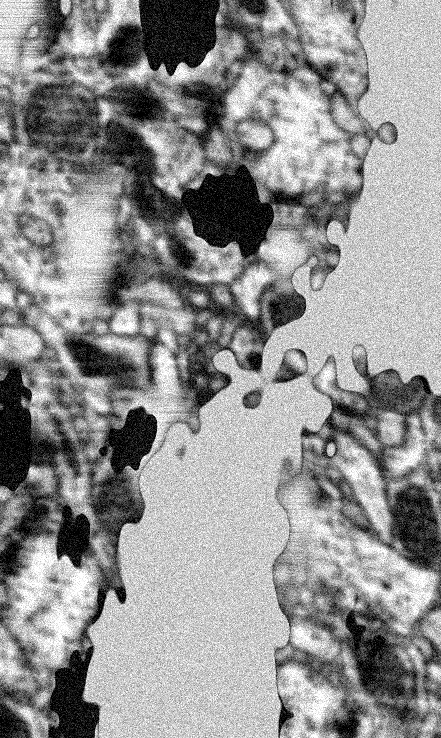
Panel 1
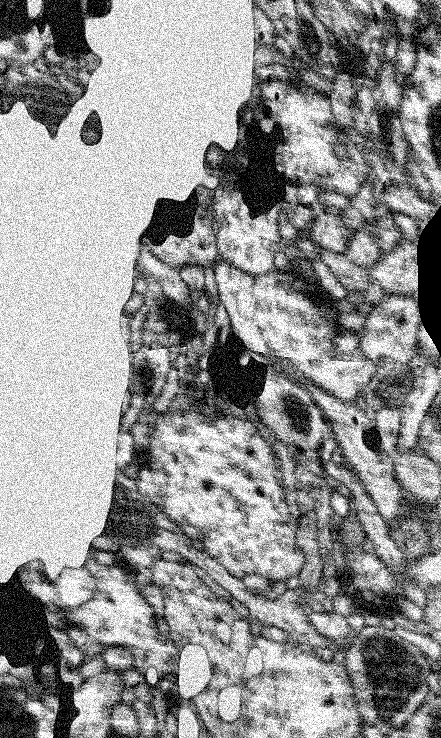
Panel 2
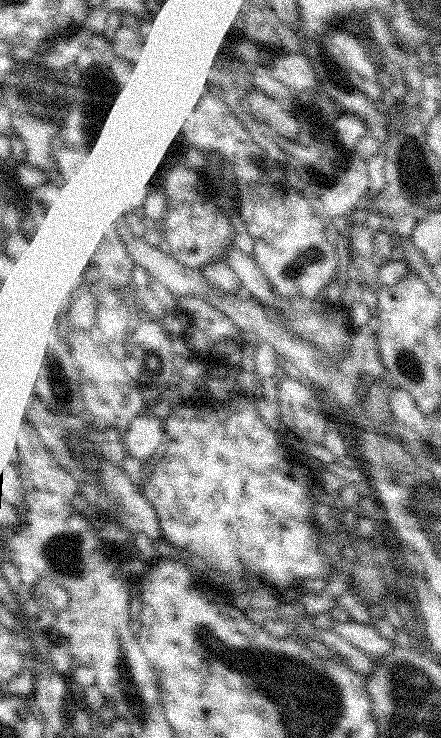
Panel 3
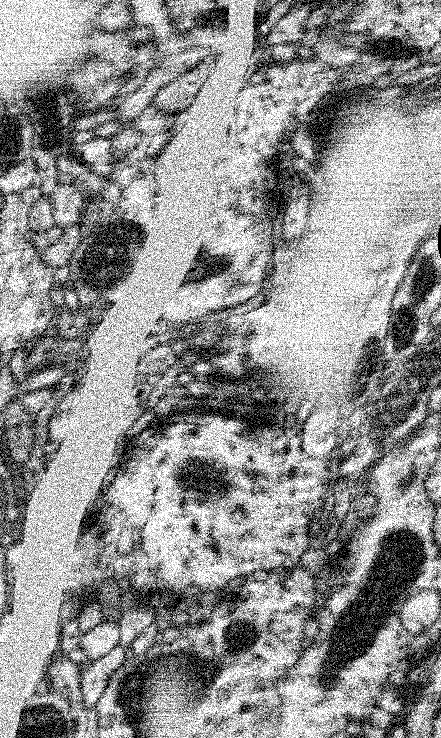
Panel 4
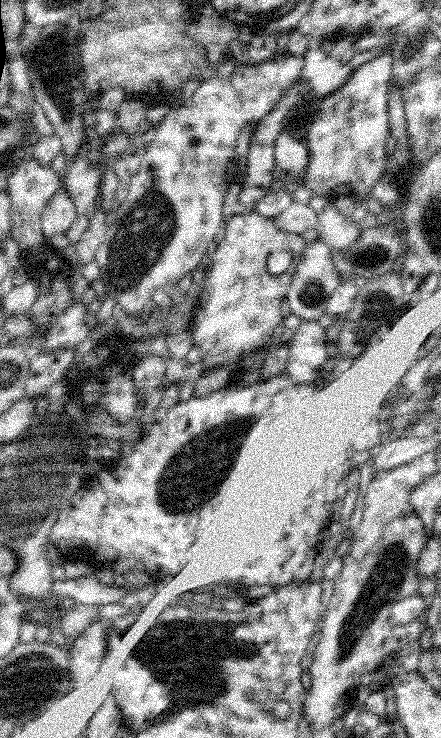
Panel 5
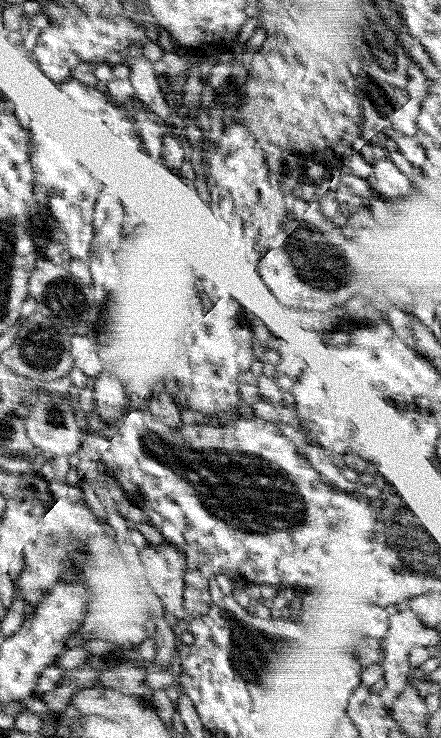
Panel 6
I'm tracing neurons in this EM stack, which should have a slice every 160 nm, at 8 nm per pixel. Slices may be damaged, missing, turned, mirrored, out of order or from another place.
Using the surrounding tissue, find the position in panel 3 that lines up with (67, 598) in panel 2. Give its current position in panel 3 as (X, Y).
(59, 610)

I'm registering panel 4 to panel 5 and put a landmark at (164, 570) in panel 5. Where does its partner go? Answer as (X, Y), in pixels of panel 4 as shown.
(148, 596)

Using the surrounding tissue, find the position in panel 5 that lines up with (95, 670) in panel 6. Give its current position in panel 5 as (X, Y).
(352, 701)

